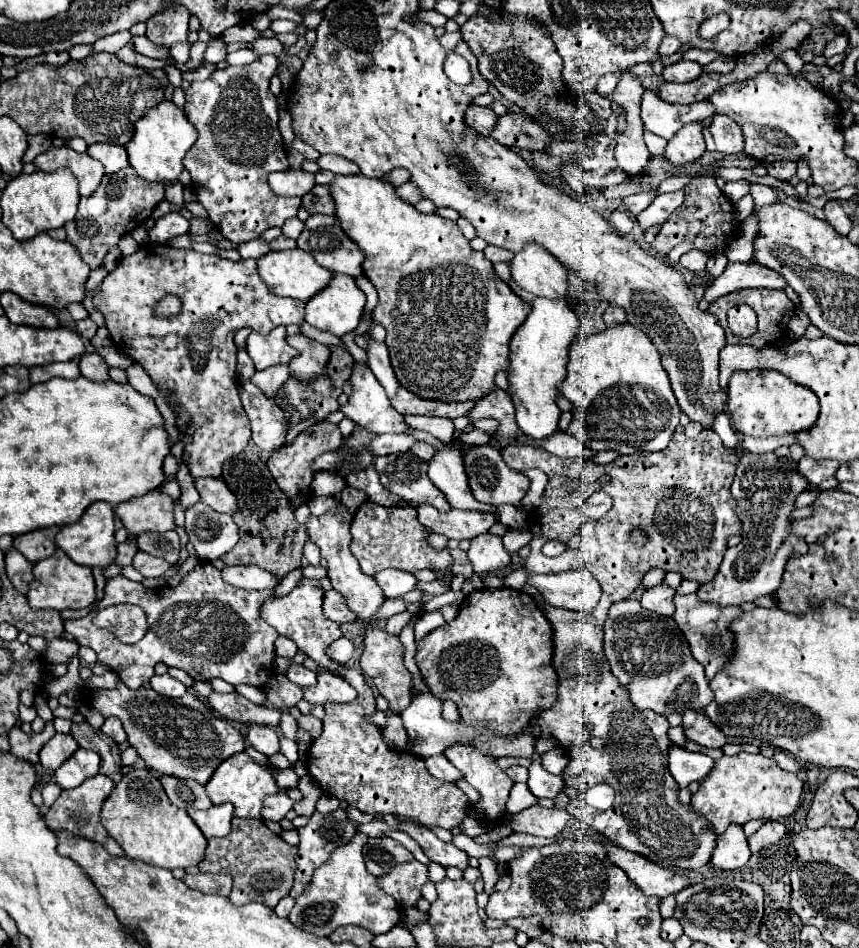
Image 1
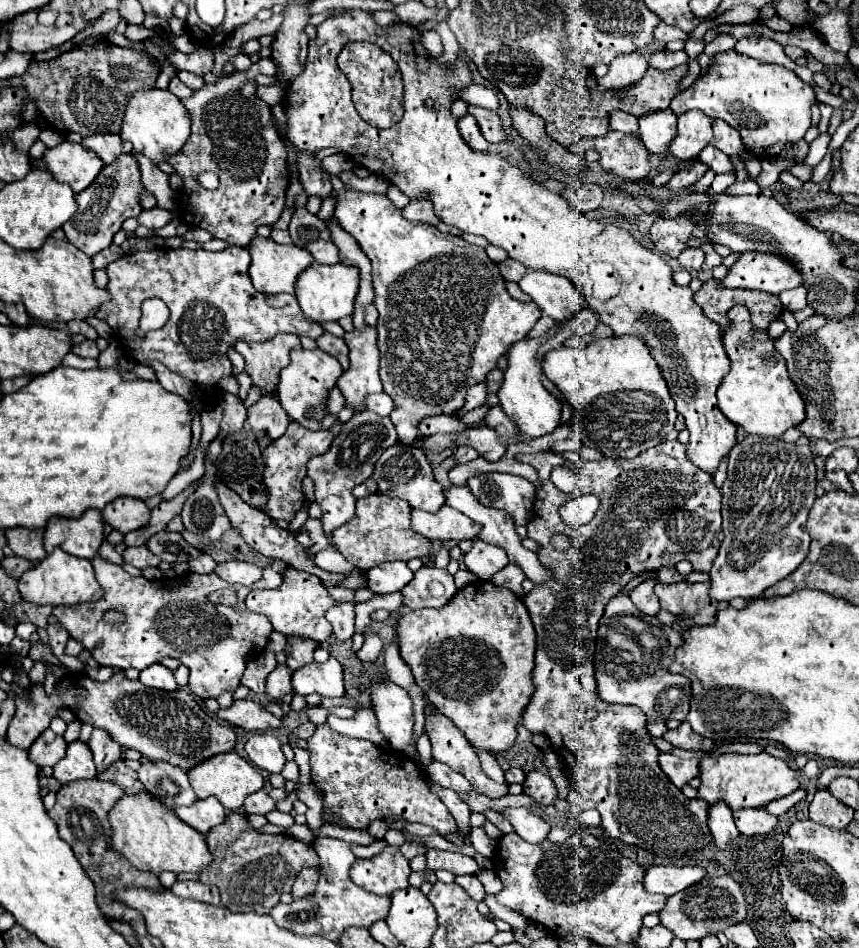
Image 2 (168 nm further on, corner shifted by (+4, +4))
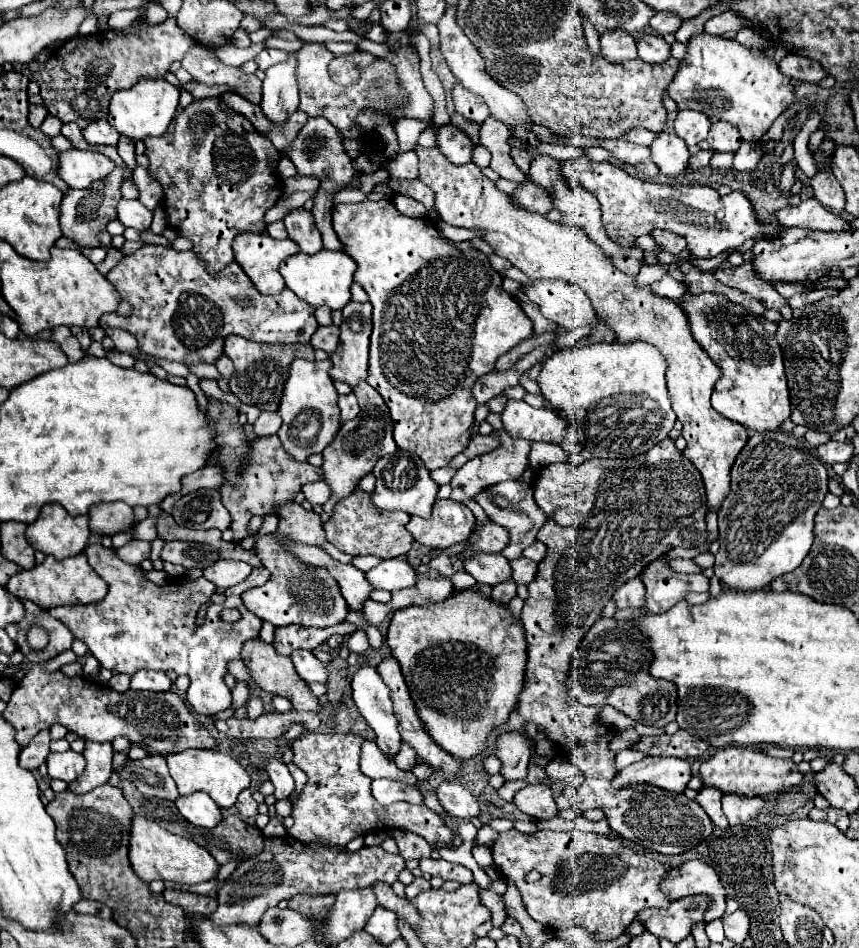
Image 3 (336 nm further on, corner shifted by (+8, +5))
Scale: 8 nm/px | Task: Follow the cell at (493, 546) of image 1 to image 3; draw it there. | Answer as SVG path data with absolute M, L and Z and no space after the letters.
M477 553L471 559L467 559L463 565L465 565L465 571L473 575L479 583L487 583L491 587L513 579L513 569L503 555Z

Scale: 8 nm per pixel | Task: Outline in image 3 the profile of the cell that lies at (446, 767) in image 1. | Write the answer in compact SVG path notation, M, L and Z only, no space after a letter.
M443 781L437 789L437 799L445 807L447 813L463 819L471 819L479 815L479 803L477 799L459 783L455 781Z

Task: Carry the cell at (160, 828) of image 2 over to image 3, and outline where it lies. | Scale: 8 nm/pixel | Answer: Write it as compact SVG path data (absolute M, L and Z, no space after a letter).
M139 815L133 817L133 825L131 825L129 859L131 859L133 871L145 883L161 879L161 881L173 881L179 885L197 885L197 883L215 879L219 871L219 863L203 847L195 845L191 839L173 835L167 829L159 827L155 821Z

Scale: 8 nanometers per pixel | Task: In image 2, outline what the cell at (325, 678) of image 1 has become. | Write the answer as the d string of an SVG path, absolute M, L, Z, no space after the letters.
M329 658L325 664L311 664L303 670L297 670L291 678L291 686L295 694L321 694L321 696L343 696L343 668L337 658Z

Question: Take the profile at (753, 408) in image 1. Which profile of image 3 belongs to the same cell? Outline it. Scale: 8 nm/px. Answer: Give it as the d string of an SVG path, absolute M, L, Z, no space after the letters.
M683 293L679 297L695 341L719 365L721 379L715 385L711 403L723 417L753 431L775 431L791 415L789 389L783 371L783 353L775 341L777 323L753 315L743 305L719 297L719 293Z

